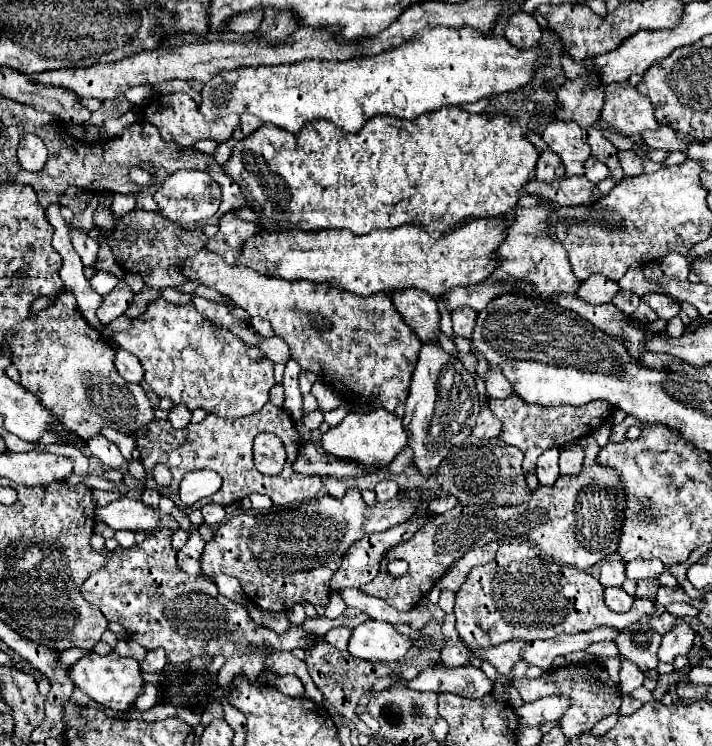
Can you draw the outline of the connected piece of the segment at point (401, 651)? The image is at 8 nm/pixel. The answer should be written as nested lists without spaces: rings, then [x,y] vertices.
[[[368,620],[368,622],[364,622],[364,624],[360,624],[360,626],[356,626],[356,628],[352,630],[352,638],[350,638],[350,644],[348,644],[348,652],[350,652],[354,658],[360,658],[360,660],[400,662],[412,646],[414,646],[414,642],[412,642],[408,636],[402,636],[392,624]]]

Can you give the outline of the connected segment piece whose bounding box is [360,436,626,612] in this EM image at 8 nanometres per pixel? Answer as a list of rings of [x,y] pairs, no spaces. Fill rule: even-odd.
[[[592,436],[580,438],[578,444],[586,452],[580,474],[560,476],[550,488],[538,486],[528,504],[514,508],[456,506],[450,512],[430,516],[428,524],[422,526],[408,542],[402,542],[388,552],[376,580],[360,586],[360,590],[368,596],[386,600],[400,612],[408,612],[434,588],[454,560],[472,548],[488,542],[502,542],[504,538],[530,542],[542,554],[552,556],[558,564],[568,564],[578,570],[586,570],[614,554],[618,550],[620,528],[624,524],[624,484],[620,484],[616,468],[600,468],[600,464],[596,464],[600,446]],[[392,560],[408,562],[408,572],[400,578],[390,576],[386,566]]]

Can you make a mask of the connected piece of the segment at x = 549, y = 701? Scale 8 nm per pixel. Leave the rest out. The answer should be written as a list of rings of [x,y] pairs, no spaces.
[[[548,696],[516,708],[516,718],[518,718],[520,726],[532,726],[534,728],[540,722],[558,720],[566,708],[568,708],[568,702],[564,696],[560,696],[560,698]]]

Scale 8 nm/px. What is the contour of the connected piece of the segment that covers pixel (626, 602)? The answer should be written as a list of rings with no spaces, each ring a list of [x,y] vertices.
[[[606,588],[604,590],[604,604],[612,612],[628,612],[632,602],[634,602],[634,598],[630,594],[626,594],[622,588]]]

